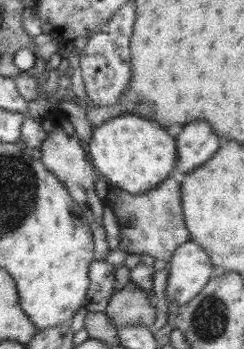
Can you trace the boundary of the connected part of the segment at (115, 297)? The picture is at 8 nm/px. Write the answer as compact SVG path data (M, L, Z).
M130 281L110 297L105 312L109 314L109 318L118 329L125 325L141 325L152 328L155 324L156 309L154 302L149 302L150 300L154 299L149 299L148 292Z

